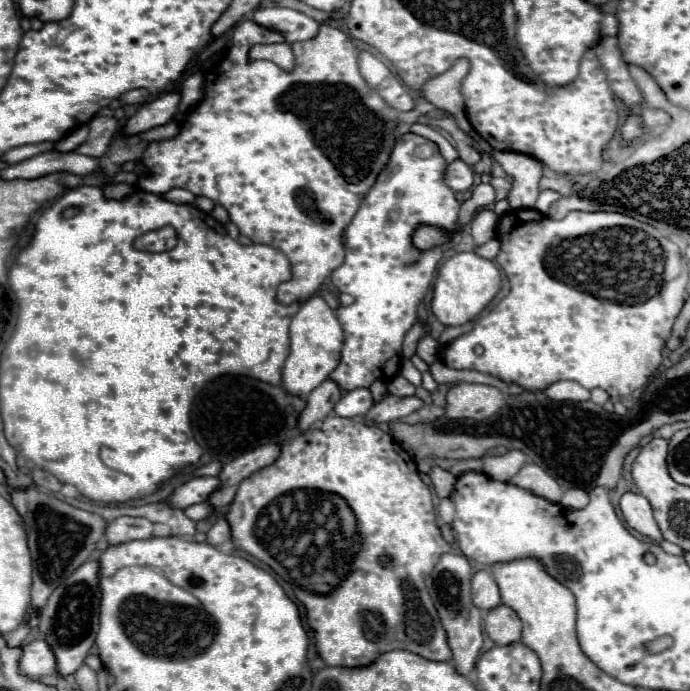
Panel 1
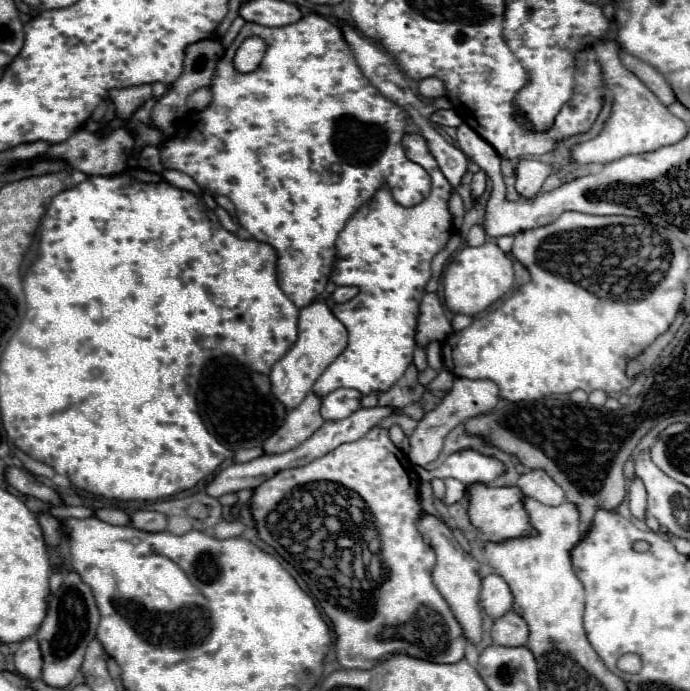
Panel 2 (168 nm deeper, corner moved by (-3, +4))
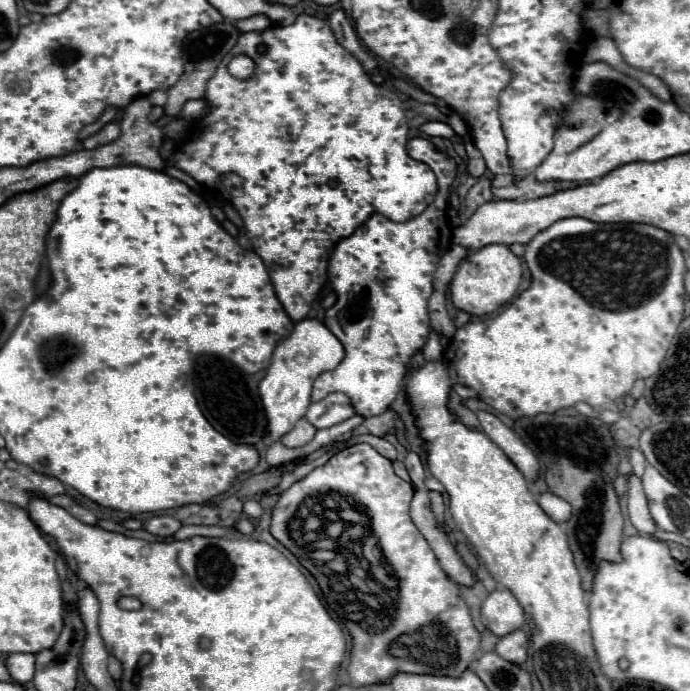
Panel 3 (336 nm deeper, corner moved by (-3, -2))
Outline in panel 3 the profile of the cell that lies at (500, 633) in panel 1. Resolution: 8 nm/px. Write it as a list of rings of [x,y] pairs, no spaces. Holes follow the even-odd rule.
[[[513,630],[511,634],[505,634],[499,638],[497,646],[495,646],[495,652],[509,660],[509,662],[515,662],[515,664],[525,664],[527,660],[527,644],[529,644],[529,638],[525,634],[525,630]]]

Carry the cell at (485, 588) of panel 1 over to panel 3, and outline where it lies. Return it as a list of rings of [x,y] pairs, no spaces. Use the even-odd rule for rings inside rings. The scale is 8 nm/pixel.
[[[497,588],[487,596],[481,606],[481,622],[495,636],[505,636],[523,626],[525,614],[517,598],[509,590]]]

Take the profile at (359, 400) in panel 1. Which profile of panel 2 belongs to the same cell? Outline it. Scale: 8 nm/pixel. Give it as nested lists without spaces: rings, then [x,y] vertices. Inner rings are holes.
[[[339,388],[321,400],[321,416],[325,420],[343,420],[359,408],[359,400],[361,400],[359,392]]]

